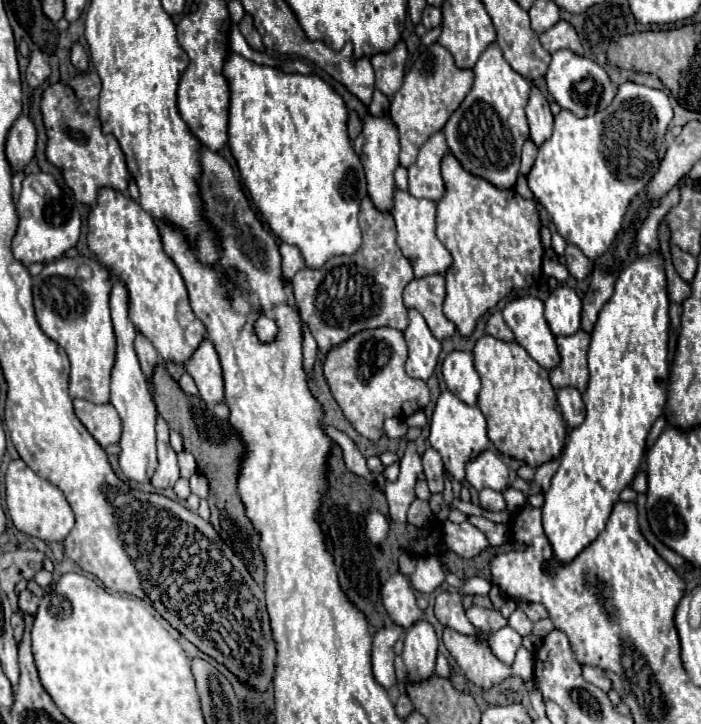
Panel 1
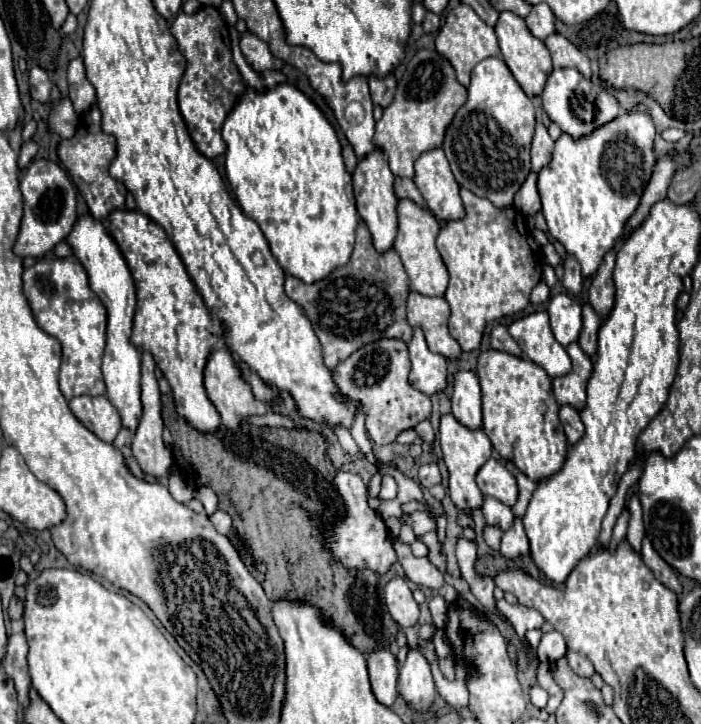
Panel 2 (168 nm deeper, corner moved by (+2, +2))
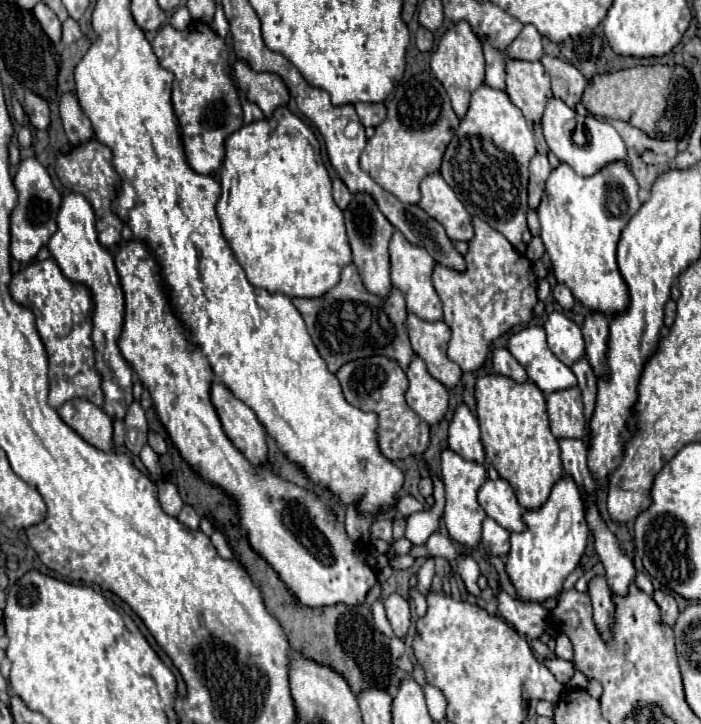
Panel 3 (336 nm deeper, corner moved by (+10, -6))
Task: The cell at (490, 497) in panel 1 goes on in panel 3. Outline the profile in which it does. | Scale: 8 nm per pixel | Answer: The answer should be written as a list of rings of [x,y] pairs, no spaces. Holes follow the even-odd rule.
[[[488,517],[482,525],[482,547],[494,557],[506,557],[510,551],[510,533]]]

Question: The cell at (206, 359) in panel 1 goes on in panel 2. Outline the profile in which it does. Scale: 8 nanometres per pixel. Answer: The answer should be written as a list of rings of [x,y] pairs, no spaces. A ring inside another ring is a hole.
[[[216,345],[208,357],[208,363],[204,369],[204,389],[206,389],[208,399],[212,401],[212,405],[220,413],[222,425],[226,425],[230,429],[240,427],[248,415],[260,415],[266,411],[264,403],[254,399],[250,387],[244,383],[244,379],[240,375],[240,369],[236,367],[234,357],[230,355],[230,351],[224,345]]]

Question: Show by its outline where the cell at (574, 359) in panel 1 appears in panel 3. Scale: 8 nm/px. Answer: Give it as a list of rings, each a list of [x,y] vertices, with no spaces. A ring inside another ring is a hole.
[[[578,387],[554,391],[546,395],[550,429],[558,439],[582,439],[584,437],[584,413],[582,393]]]

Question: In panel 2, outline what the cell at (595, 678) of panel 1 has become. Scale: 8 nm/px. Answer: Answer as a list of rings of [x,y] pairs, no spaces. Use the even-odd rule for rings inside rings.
[[[566,651],[566,655],[568,655],[568,661],[570,661],[570,667],[574,669],[574,673],[576,675],[580,675],[580,677],[592,677],[596,671],[594,671],[594,667],[592,667],[592,663],[584,657],[584,655],[580,655],[580,653],[576,653],[576,651]]]

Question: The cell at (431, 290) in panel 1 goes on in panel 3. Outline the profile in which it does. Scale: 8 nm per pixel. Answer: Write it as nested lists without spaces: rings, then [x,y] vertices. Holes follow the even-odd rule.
[[[408,315],[408,337],[412,349],[428,365],[428,371],[446,389],[456,387],[462,377],[462,369],[446,357],[446,347],[450,341],[450,329],[444,321],[428,323],[416,315]]]

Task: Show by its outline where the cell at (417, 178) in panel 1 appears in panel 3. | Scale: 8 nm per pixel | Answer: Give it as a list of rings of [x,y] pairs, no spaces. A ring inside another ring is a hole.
[[[440,173],[428,175],[420,183],[422,199],[420,207],[436,221],[440,221],[454,241],[470,241],[474,237],[472,227],[472,215],[462,207],[460,199],[454,195],[454,191],[446,185]]]

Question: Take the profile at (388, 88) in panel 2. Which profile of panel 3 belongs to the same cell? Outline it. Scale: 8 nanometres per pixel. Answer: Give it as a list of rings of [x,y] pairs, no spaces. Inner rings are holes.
[[[356,103],[354,109],[364,127],[378,127],[378,123],[382,123],[382,119],[386,119],[386,107],[382,103],[376,103],[376,105]]]

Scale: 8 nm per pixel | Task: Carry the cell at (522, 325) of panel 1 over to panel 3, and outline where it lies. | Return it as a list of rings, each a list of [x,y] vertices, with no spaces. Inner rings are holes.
[[[528,327],[514,333],[508,341],[508,351],[518,359],[518,363],[522,363],[528,377],[542,389],[542,393],[548,395],[576,385],[572,369],[556,359],[548,349],[542,327]]]

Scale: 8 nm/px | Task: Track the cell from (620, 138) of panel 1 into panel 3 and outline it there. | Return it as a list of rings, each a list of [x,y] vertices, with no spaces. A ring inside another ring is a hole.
[[[562,163],[558,169],[552,171],[546,183],[546,199],[542,199],[538,209],[538,219],[542,225],[542,241],[546,253],[550,255],[556,281],[566,285],[572,295],[588,309],[598,311],[606,317],[616,317],[624,313],[630,305],[628,285],[618,269],[616,263],[616,245],[620,239],[622,229],[630,221],[630,217],[640,209],[638,201],[638,183],[628,167],[628,163],[610,163],[608,167],[600,169],[592,177],[578,177],[572,167]]]

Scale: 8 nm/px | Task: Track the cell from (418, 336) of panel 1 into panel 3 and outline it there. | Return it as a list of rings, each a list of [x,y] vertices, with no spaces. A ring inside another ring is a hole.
[[[414,357],[406,375],[410,381],[406,393],[408,405],[428,425],[438,425],[448,411],[448,389],[428,373],[426,363],[420,357]]]

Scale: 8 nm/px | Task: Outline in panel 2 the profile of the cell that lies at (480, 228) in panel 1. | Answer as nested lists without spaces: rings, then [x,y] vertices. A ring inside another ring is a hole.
[[[460,187],[460,197],[466,215],[440,227],[436,247],[449,273],[444,297],[450,303],[450,335],[464,351],[472,351],[480,347],[486,323],[514,315],[528,305],[530,291],[542,279],[544,257],[516,207],[494,207],[490,199],[482,199],[464,187]]]

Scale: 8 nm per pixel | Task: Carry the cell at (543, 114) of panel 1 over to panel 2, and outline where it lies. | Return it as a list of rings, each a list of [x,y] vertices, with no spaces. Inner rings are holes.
[[[536,123],[536,131],[534,131],[534,139],[532,139],[532,147],[530,147],[530,155],[532,155],[532,169],[540,171],[548,161],[550,155],[554,151],[554,141],[548,135],[548,129],[542,123]]]

